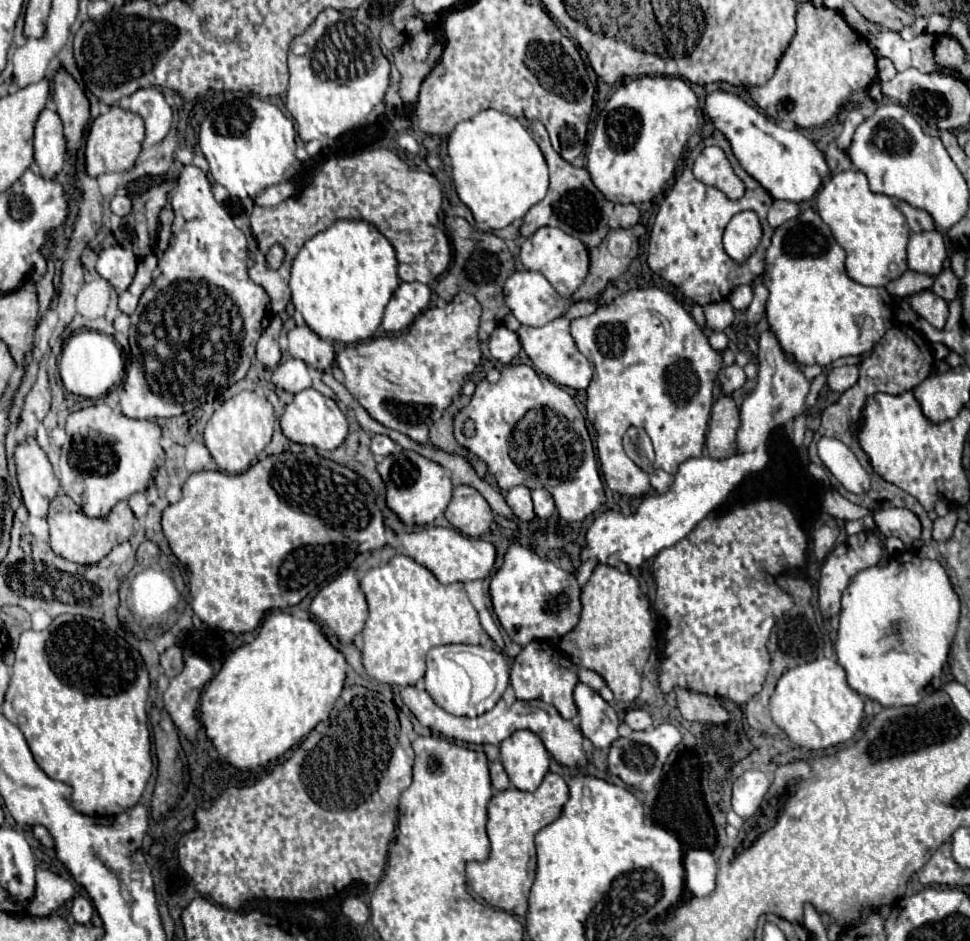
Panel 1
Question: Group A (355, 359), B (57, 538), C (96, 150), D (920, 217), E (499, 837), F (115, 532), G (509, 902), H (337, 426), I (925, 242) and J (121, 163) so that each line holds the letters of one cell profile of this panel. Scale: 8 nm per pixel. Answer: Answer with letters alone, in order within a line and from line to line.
A
B F
C J
D
E G
H
I

